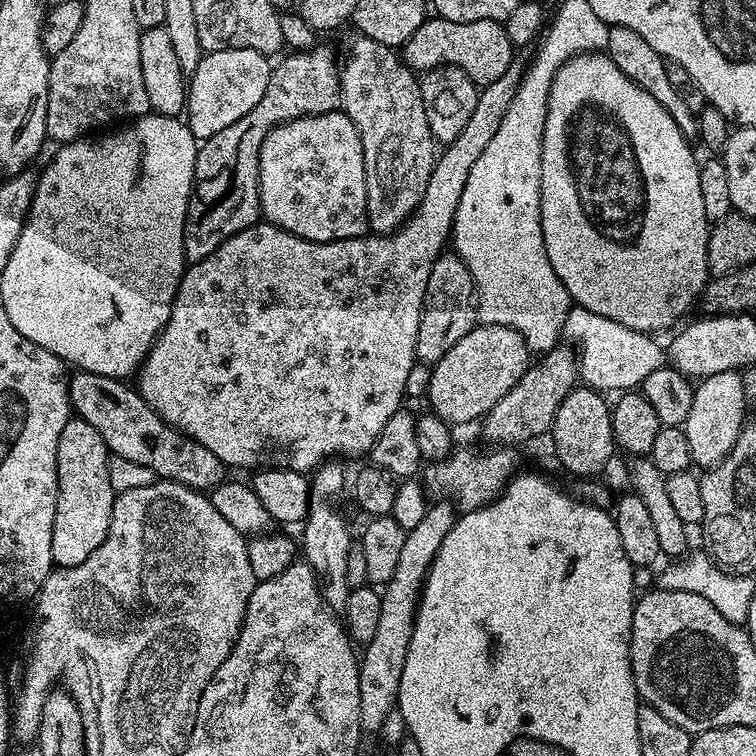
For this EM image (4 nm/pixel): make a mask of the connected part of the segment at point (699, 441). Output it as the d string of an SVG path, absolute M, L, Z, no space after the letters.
M740 372L710 374L695 385L690 414L686 414L683 430L686 442L690 442L690 454L697 469L707 470L720 464L734 446L740 429L746 423L744 407L750 404L750 397L744 393L744 378Z

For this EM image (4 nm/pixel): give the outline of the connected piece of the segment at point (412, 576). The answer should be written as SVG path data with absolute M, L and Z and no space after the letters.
M429 503L426 514L418 526L407 529L408 537L398 557L394 578L383 585L380 601L382 614L378 617L378 630L368 644L363 645L359 657L358 694L360 695L360 731L365 737L375 737L383 728L386 714L397 707L402 686L402 670L406 667L406 654L410 650L410 634L414 634L416 608L420 605L420 593L424 579L445 540L446 534L456 524L458 512L451 503Z

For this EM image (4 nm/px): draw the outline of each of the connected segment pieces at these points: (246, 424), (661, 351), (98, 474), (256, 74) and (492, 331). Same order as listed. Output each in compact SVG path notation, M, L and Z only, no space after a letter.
M520 58L513 59L510 70L506 70L506 74L502 74L502 78L498 78L498 82L490 82L480 88L480 97L478 98L478 106L474 106L474 115L466 122L466 127L462 130L462 134L458 138L454 138L454 142L450 142L437 155L436 165L430 174L430 182L426 182L426 194L422 194L422 202L418 202L418 206L408 217L407 222L397 228L394 232L387 234L365 234L358 238L350 238L349 240L335 240L334 242L326 242L319 244L313 240L306 238L298 238L294 234L290 234L286 230L282 230L278 226L267 222L258 222L254 226L250 226L246 230L242 230L238 234L234 234L230 238L226 238L226 242L222 242L222 246L218 246L218 250L214 250L214 254L210 254L206 258L189 263L185 267L183 276L180 277L176 286L176 296L172 300L172 313L166 322L163 332L157 336L152 349L148 352L148 357L144 359L143 364L138 369L138 377L140 376L140 384L138 383L138 391L140 396L156 413L164 419L171 428L176 428L179 432L184 432L190 438L194 438L194 442L202 442L202 446L206 446L206 450L212 451L219 460L229 469L232 468L252 468L251 470L263 470L266 468L285 468L291 472L303 472L311 474L320 467L321 464L327 464L333 458L344 458L340 456L363 456L367 457L372 447L378 442L379 434L385 429L386 422L390 420L390 416L402 408L406 397L406 377L410 375L412 365L417 363L416 358L416 339L418 338L418 322L420 315L424 309L424 295L426 294L426 282L430 282L430 270L434 270L434 262L445 251L446 245L449 243L452 235L452 223L456 217L458 210L458 202L462 198L462 190L466 190L466 178L470 178L470 170L474 170L474 162L478 162L478 157L482 155L482 150L486 150L486 146L490 146L490 138L494 138L494 134L498 134L498 126L502 126L502 118L506 118L506 110L510 110L510 102L514 102L514 94L518 90L518 86L524 77L525 61Z
M573 306L564 323L563 339L571 344L578 357L578 376L589 388L601 394L619 394L643 385L653 370L665 367L666 348L659 344L655 335L635 332L622 322L602 318L590 310Z
M70 418L66 426L62 426L56 455L58 506L54 510L54 534L50 538L52 563L56 568L69 568L78 566L78 562L86 562L86 558L106 542L117 494L110 486L109 455L102 434L98 434L90 422Z
M231 48L205 52L187 81L186 123L197 141L206 141L218 134L218 130L226 130L226 126L238 122L238 118L246 118L246 114L250 114L250 110L262 102L262 94L266 94L273 67L273 61L258 50Z
M477 323L466 334L466 338L458 338L438 363L431 365L430 386L426 393L430 412L442 419L449 426L468 424L471 420L479 421L495 404L507 394L522 378L522 374L530 367L530 353L522 334L510 326L494 326Z

